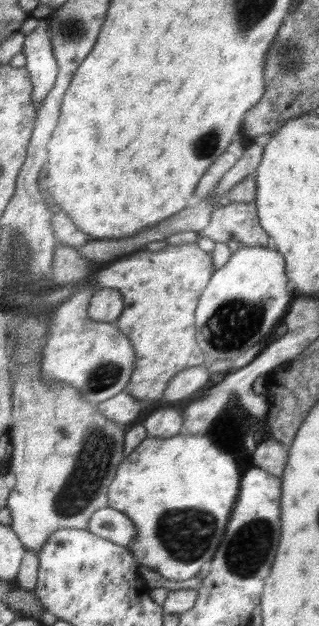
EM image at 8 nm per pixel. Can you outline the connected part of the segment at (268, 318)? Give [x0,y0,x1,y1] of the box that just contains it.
[195,247,292,362]

